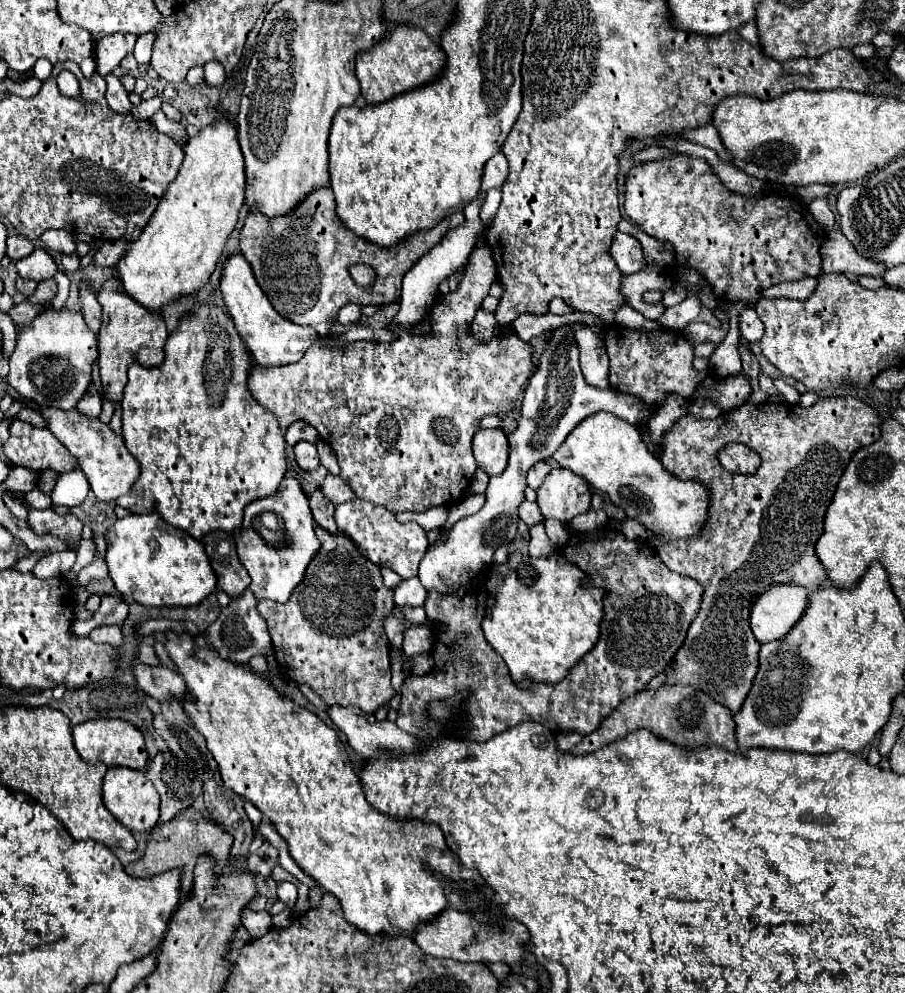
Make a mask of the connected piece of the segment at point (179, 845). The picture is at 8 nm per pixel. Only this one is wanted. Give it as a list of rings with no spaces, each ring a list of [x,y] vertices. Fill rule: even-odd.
[[[191,807],[191,809],[183,809],[183,813],[179,813],[179,817],[173,817],[167,823],[155,825],[155,829],[149,833],[143,857],[129,863],[125,867],[125,871],[133,877],[151,877],[151,875],[159,875],[159,873],[165,873],[169,869],[181,867],[183,869],[181,901],[183,901],[187,897],[187,893],[191,891],[191,885],[193,885],[193,867],[195,867],[197,855],[211,853],[217,859],[215,869],[221,871],[227,863],[229,849],[231,849],[231,833],[227,833],[225,829],[219,829],[219,825],[215,825],[215,821],[207,821],[203,811],[197,811]]]

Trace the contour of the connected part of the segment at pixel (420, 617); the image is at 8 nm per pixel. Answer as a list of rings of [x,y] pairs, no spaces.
[[[407,607],[407,609],[403,609],[403,615],[405,615],[405,619],[409,619],[413,623],[423,623],[427,617],[423,607]]]

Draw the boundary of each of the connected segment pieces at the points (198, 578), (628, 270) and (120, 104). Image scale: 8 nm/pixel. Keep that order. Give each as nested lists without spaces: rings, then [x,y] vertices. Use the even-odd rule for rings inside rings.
[[[159,513],[117,519],[105,537],[109,543],[109,577],[113,579],[115,589],[135,603],[153,607],[191,607],[215,591],[215,573],[211,573],[211,561],[207,561],[203,543],[181,529],[167,525]]]
[[[619,231],[615,235],[615,241],[613,241],[609,253],[611,253],[611,259],[617,263],[617,267],[623,275],[631,275],[631,273],[643,269],[641,245],[627,233]]]
[[[109,73],[109,75],[105,77],[105,81],[107,81],[105,101],[107,101],[109,109],[113,109],[115,113],[129,113],[129,111],[131,111],[131,101],[129,101],[127,91],[123,89],[121,81],[119,81],[113,73]]]

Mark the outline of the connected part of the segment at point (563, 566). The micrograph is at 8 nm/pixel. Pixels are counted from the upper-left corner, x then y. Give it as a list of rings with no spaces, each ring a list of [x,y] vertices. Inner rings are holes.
[[[549,553],[545,557],[523,557],[521,567],[509,567],[507,563],[495,565],[485,581],[487,589],[487,613],[483,617],[483,631],[489,645],[505,661],[513,681],[533,681],[533,683],[559,683],[567,671],[585,657],[599,639],[599,621],[603,619],[603,601],[607,597],[605,589],[595,589],[587,585],[587,573],[577,565],[569,563],[563,553]]]

